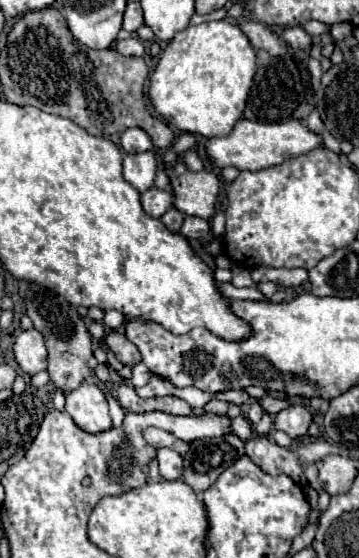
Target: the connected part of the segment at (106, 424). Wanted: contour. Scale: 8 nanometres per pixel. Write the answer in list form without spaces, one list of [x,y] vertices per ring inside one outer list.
[[[84,380],[76,390],[68,392],[64,412],[68,412],[74,418],[74,422],[86,432],[94,434],[112,428],[108,402],[98,384],[94,382]]]

